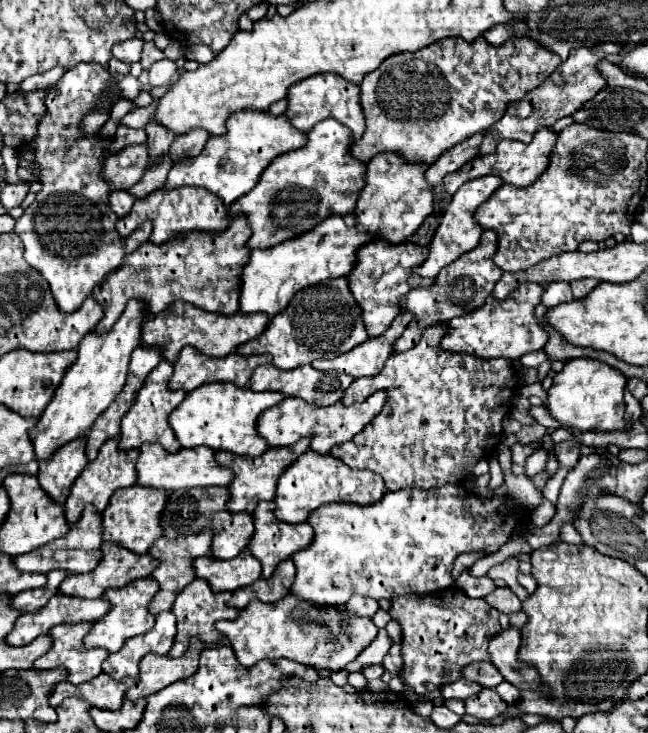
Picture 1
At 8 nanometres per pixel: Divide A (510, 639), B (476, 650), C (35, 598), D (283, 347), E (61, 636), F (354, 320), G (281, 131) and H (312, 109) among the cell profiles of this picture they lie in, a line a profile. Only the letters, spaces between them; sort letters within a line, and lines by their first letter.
A
B
C
D F
E
G
H

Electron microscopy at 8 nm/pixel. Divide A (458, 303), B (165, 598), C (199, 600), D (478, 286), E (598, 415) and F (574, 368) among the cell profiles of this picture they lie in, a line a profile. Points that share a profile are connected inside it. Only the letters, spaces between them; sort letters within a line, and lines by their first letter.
A D
B
C
E F

